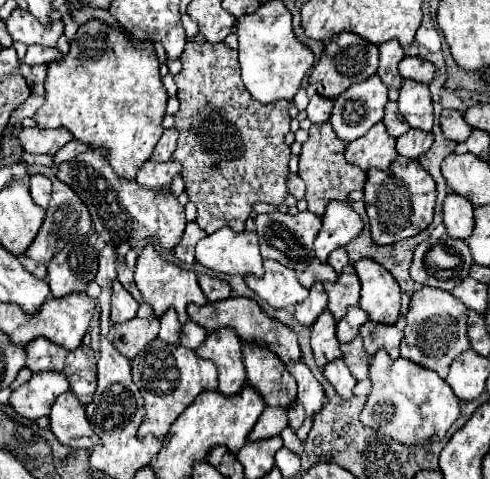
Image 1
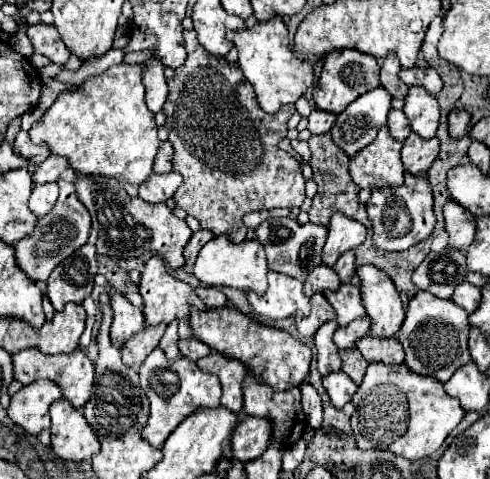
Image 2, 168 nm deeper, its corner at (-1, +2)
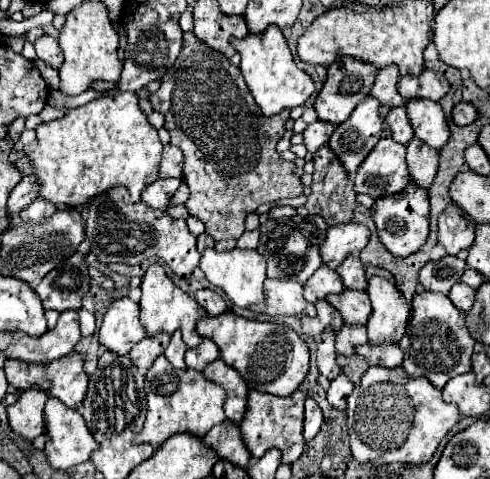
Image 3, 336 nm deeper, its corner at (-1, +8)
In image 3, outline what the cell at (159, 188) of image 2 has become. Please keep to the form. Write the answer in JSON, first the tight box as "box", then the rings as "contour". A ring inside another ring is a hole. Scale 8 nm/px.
{"box":[142,178,180,210],"contour":[[[160,178],[142,192],[142,202],[146,202],[150,208],[164,210],[164,208],[168,208],[170,198],[178,190],[178,186],[180,186],[178,178],[166,178],[166,180]]]}

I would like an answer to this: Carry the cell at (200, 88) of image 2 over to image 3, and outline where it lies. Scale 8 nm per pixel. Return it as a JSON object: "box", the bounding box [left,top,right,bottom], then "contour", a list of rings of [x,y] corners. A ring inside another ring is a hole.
{"box":[150,32,302,252],"contour":[[[184,32],[182,52],[174,66],[164,74],[164,80],[150,96],[150,102],[152,108],[166,120],[164,128],[170,132],[170,144],[184,152],[184,180],[190,186],[186,208],[192,216],[204,222],[206,234],[214,238],[218,252],[236,248],[238,238],[244,234],[246,216],[260,204],[302,194],[300,178],[292,172],[294,164],[282,160],[276,150],[278,140],[284,136],[284,124],[290,112],[282,112],[280,116],[272,118],[262,116],[262,112],[256,108],[256,102],[252,100],[252,94],[248,92],[248,86],[244,84],[240,68],[232,66],[224,54],[200,42],[194,32]]]}

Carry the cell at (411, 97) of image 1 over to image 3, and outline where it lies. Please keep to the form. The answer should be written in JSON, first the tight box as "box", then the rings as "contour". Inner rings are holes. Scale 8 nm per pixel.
{"box":[406,100,450,150],"contour":[[[414,100],[412,104],[406,104],[406,110],[414,128],[414,136],[430,148],[442,150],[450,138],[450,128],[440,104],[432,100]]]}

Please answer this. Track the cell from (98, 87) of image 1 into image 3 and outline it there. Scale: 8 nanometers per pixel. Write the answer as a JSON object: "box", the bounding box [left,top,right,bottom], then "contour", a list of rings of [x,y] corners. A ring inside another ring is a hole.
{"box":[24,92,162,210],"contour":[[[134,92],[92,100],[86,106],[70,110],[62,120],[38,126],[36,134],[36,144],[28,144],[24,154],[30,158],[32,174],[40,184],[38,196],[56,208],[80,210],[94,196],[116,186],[128,188],[132,202],[138,202],[142,190],[158,180],[162,144],[158,132],[140,110]]]}

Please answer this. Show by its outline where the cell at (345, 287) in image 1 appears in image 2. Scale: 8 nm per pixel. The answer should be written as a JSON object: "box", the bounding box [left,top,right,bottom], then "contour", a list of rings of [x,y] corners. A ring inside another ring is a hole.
{"box":[324,284,366,326],"contour":[[[342,284],[338,290],[326,290],[324,296],[332,304],[332,308],[336,310],[340,326],[346,326],[352,320],[366,314],[362,300],[360,300],[360,288],[358,286]]]}

